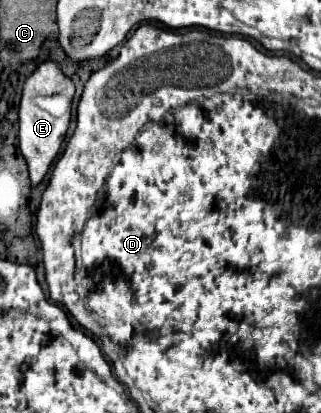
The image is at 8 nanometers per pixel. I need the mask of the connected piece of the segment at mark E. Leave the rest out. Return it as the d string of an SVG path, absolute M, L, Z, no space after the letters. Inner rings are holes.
M52 59L38 65L36 71L24 81L22 101L20 101L18 137L20 137L20 151L28 161L32 185L38 185L44 179L52 161L56 159L56 155L62 149L62 143L64 143L64 137L66 137L66 131L68 131L70 119L72 119L72 107L70 105L72 105L72 99L74 99L74 91L76 91L74 81ZM66 99L68 99L68 107L64 111L54 109L58 105L58 101L66 101Z

